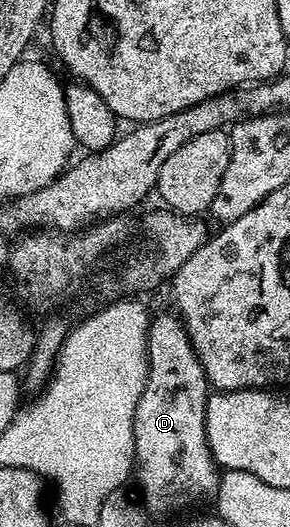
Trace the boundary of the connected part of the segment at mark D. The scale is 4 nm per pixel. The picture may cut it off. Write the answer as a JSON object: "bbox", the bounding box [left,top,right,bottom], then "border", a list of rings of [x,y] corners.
{"bbox":[133,313,221,511],"border":[[[168,313],[159,316],[154,315],[149,323],[148,380],[140,394],[139,404],[136,405],[135,420],[133,421],[135,482],[137,478],[138,484],[141,485],[140,501],[150,511],[152,511],[151,509],[181,510],[184,506],[193,506],[196,502],[205,502],[208,498],[209,501],[216,499],[217,489],[221,483],[219,467],[213,460],[213,453],[209,450],[207,436],[205,435],[205,410],[209,385],[180,317],[174,313]]]}

